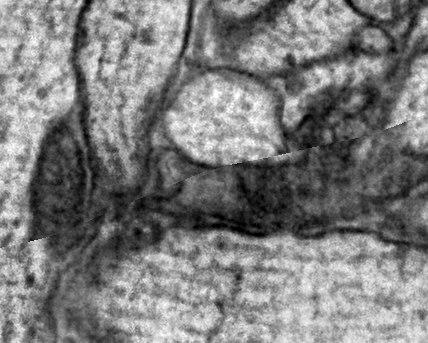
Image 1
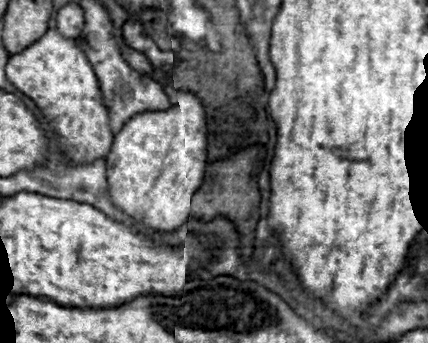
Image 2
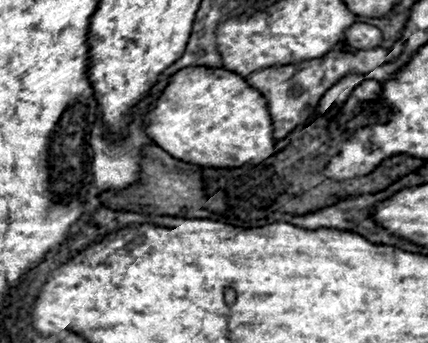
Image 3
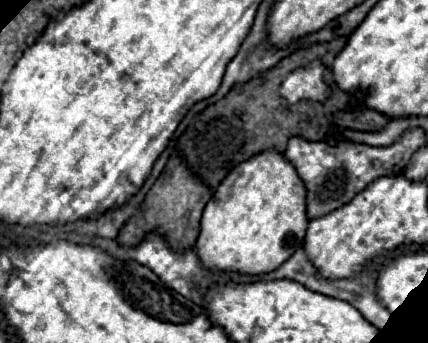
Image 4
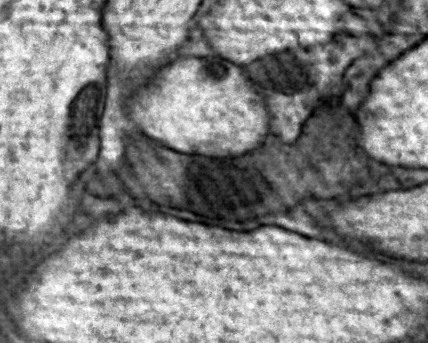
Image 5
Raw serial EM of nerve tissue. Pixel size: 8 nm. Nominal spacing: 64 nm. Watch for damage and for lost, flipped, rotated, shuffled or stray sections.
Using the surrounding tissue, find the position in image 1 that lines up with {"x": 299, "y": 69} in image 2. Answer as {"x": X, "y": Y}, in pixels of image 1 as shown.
{"x": 317, "y": 258}

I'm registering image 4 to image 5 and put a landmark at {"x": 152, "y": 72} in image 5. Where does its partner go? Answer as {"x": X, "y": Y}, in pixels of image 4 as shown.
{"x": 243, "y": 285}

